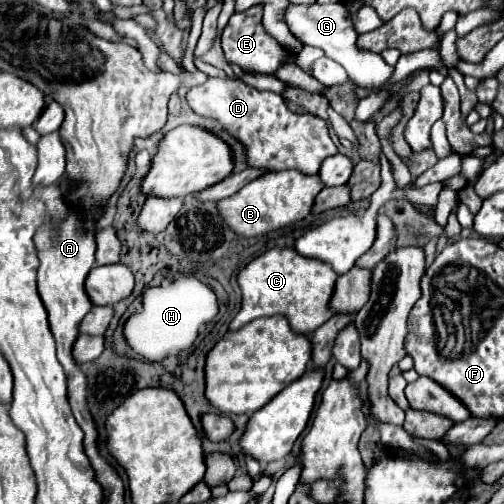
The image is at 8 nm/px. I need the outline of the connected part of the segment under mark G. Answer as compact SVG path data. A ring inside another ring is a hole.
M290 3L284 11L284 23L288 25L290 33L300 43L324 49L330 59L334 59L336 63L340 63L346 69L348 77L356 85L360 85L360 87L380 87L392 77L394 67L386 65L378 53L370 53L370 51L364 51L364 49L356 47L358 33L354 31L350 9L346 5L342 5L342 3L326 3L326 5L320 5L320 3L294 5L294 3Z

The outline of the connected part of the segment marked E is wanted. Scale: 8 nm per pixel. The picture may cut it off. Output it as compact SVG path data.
M254 5L242 13L234 13L228 21L228 25L222 31L222 49L224 59L228 63L238 65L246 71L258 71L258 73L276 73L278 67L284 63L284 47L270 37L262 27L263 6Z

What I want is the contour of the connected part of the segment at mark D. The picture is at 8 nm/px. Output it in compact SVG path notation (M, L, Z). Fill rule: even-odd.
M208 77L204 85L190 89L186 99L198 115L216 117L246 145L250 167L270 171L298 169L304 175L316 175L322 161L338 153L324 119L310 113L294 113L278 93L260 91L240 79Z

